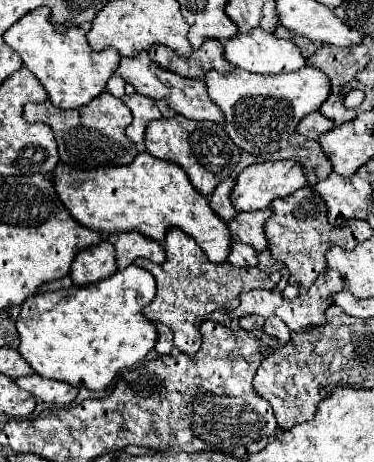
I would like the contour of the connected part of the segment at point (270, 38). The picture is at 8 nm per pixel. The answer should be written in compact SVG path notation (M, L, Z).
M259 27L247 31L247 33L239 33L231 39L225 41L225 57L229 63L247 69L251 73L263 73L263 75L271 75L271 73L289 73L295 69L305 67L305 59L299 51L299 47L293 41L287 39L279 39L273 33L267 33Z

